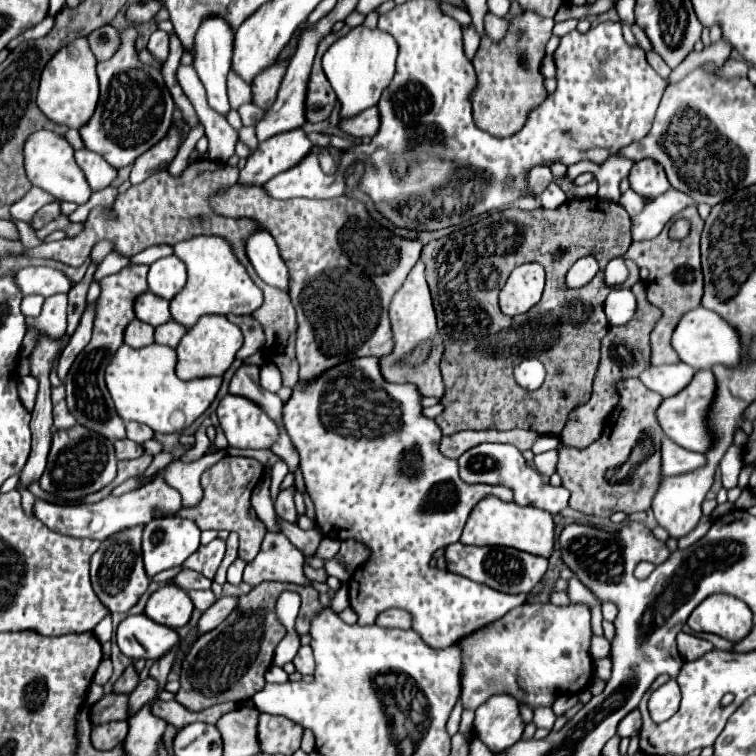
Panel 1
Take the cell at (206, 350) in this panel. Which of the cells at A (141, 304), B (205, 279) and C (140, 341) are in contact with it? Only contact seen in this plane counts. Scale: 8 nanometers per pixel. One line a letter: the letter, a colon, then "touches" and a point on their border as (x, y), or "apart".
A: apart
B: touches (206, 315)
C: apart

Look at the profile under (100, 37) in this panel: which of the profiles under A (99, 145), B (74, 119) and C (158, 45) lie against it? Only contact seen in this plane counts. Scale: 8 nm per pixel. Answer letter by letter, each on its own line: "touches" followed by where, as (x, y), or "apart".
A: touches (110, 57)
B: touches (91, 49)
C: apart

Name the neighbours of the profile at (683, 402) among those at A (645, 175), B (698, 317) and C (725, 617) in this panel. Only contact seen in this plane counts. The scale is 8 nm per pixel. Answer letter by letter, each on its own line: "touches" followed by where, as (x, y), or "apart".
A: apart
B: touches (704, 369)
C: apart

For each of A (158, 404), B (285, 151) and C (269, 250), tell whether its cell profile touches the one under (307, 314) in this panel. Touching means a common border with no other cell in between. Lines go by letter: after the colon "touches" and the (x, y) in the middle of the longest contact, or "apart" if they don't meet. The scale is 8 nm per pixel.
A: apart
B: touches (251, 183)
C: touches (281, 257)

